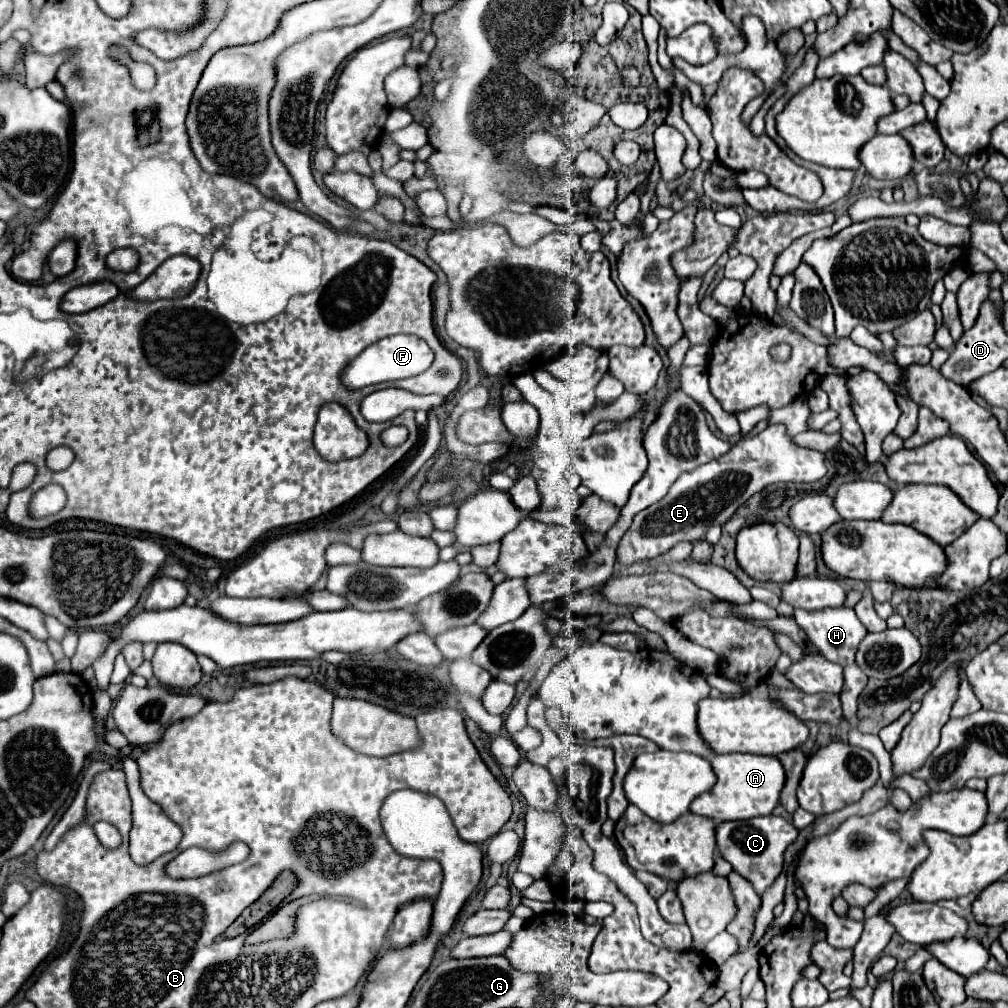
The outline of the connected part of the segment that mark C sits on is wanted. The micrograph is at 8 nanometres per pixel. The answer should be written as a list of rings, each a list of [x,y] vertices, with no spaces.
[[[776,815],[752,817],[744,821],[726,821],[716,827],[716,841],[718,841],[720,853],[734,867],[734,871],[738,871],[754,885],[756,893],[760,895],[780,875],[782,853],[796,839],[796,835],[798,835],[798,829],[784,817],[776,817]]]

